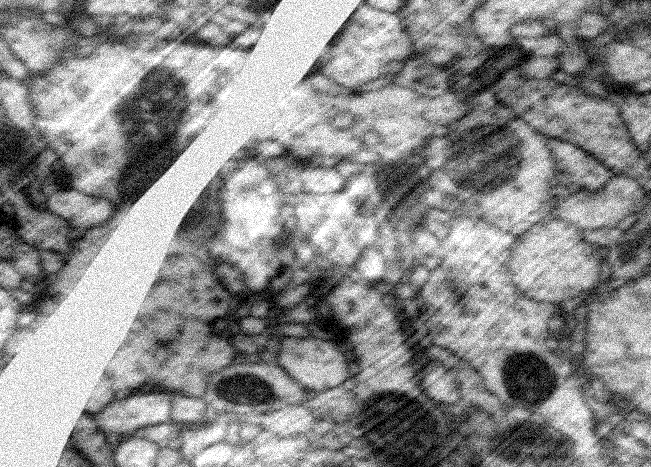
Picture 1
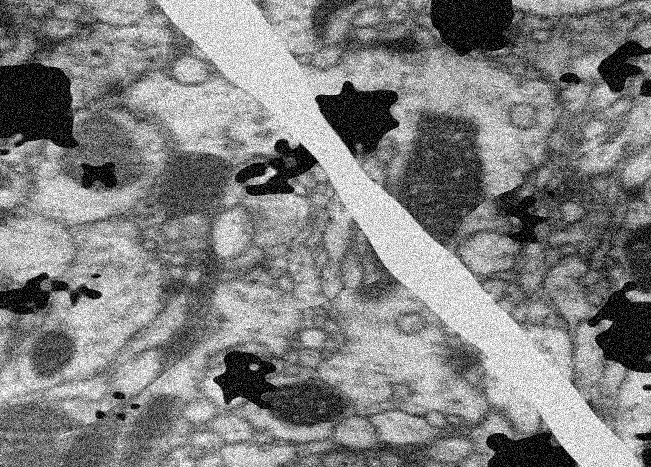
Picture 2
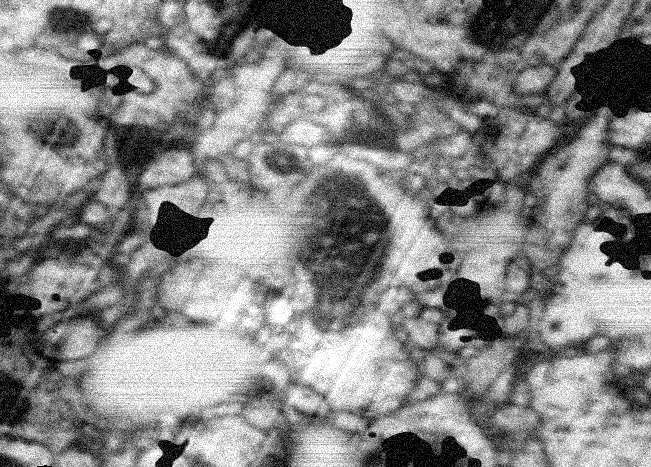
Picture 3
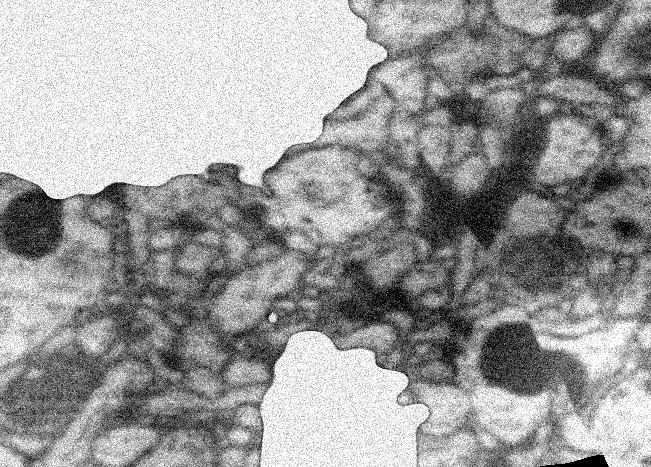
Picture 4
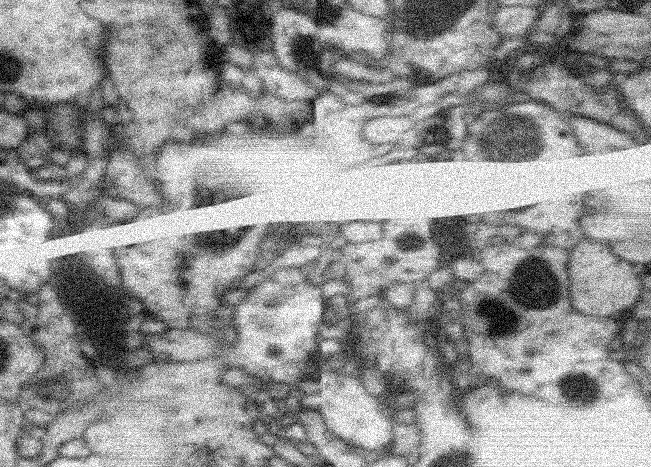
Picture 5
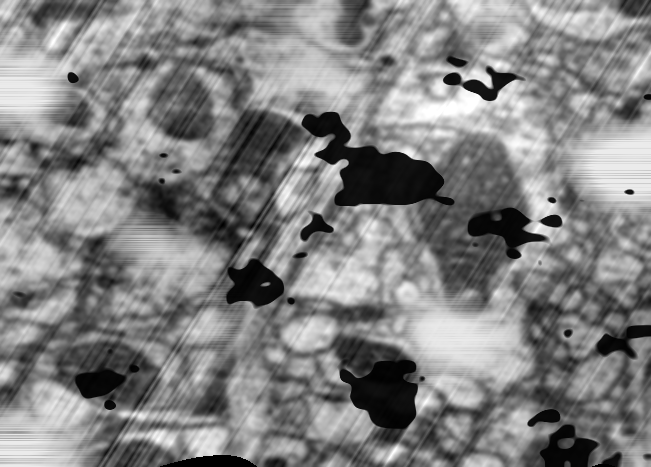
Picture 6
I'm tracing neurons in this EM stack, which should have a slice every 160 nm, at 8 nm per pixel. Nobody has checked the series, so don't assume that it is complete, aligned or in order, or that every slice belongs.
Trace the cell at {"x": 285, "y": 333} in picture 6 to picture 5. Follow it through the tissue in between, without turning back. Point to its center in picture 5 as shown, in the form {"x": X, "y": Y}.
{"x": 351, "y": 415}

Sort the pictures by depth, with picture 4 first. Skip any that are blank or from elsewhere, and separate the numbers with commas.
4, 5, 1, 2, 6, 3

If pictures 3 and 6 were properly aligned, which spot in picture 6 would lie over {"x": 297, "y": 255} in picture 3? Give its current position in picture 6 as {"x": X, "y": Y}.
{"x": 428, "y": 239}

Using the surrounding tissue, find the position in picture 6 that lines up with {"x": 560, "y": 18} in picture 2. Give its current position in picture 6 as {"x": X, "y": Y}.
{"x": 594, "y": 30}

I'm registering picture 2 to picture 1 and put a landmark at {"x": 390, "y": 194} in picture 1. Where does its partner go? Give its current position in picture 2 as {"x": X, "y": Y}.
{"x": 204, "y": 183}

